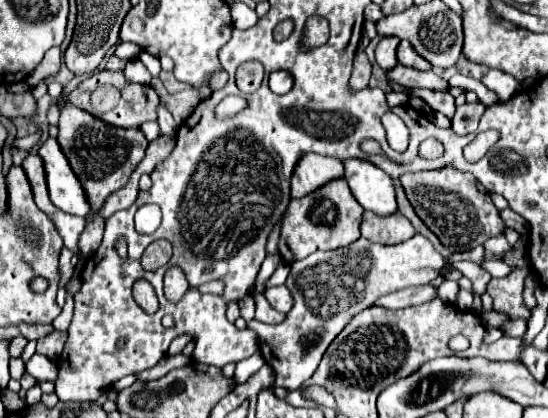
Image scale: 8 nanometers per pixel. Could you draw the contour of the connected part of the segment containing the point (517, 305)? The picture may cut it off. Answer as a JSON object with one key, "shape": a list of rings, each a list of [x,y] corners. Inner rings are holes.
{"shape":[[[513,268],[506,278],[492,278],[488,294],[494,300],[494,310],[506,312],[510,318],[528,318],[530,310],[522,302],[522,288],[528,268]]]}

